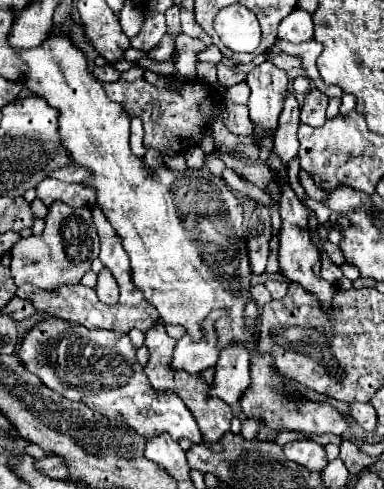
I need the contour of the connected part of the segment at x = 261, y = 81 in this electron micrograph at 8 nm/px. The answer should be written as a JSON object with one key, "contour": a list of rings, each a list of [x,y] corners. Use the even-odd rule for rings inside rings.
{"contour":[[[264,61],[262,65],[254,67],[246,83],[252,91],[248,109],[250,119],[256,123],[256,133],[276,131],[276,121],[284,105],[286,89],[288,89],[288,75],[284,69],[278,69],[272,61]]]}

